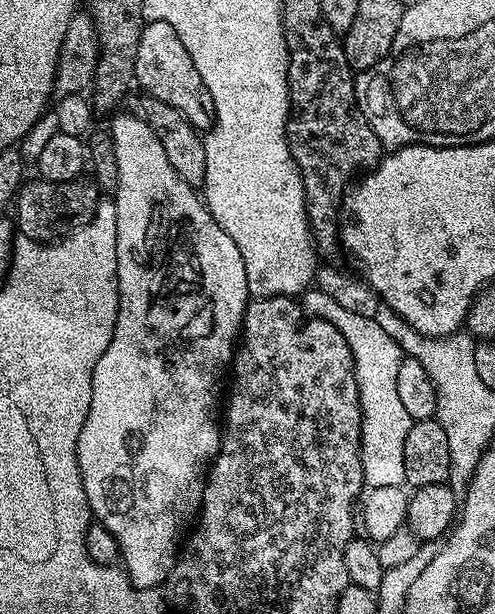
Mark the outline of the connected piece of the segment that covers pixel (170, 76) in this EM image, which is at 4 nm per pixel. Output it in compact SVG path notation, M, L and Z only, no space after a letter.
M151 20L144 25L141 40L137 44L137 68L135 81L144 95L165 100L173 108L177 108L195 125L196 130L206 132L215 121L215 105L213 96L209 96L209 88L205 88L205 80L201 80L201 72L197 72L197 64L193 64L193 56L185 52L185 44L181 44L179 34L173 27L161 20Z

